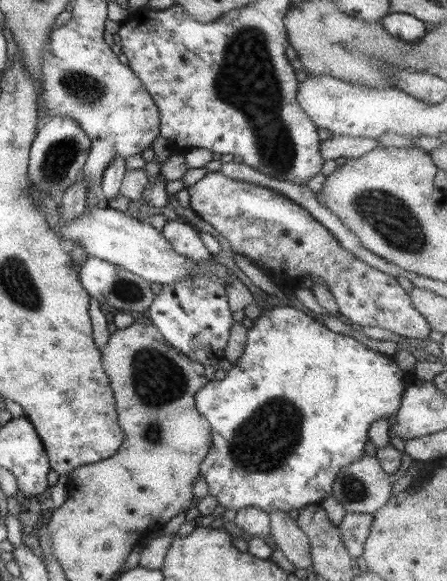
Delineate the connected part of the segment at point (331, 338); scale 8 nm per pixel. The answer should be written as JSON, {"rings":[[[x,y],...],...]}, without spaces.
{"rings":[[[280,304],[277,307],[262,310],[256,320],[252,321],[252,327],[246,330],[246,340],[240,358],[237,358],[236,362],[232,363],[230,370],[225,373],[219,381],[214,378],[207,381],[207,384],[200,388],[194,396],[195,409],[208,422],[210,428],[211,445],[200,463],[199,476],[206,482],[207,494],[216,499],[218,511],[231,508],[237,511],[239,508],[252,506],[258,507],[266,513],[270,513],[272,508],[284,513],[289,510],[299,510],[303,506],[319,503],[322,499],[331,496],[332,482],[334,482],[336,472],[365,455],[364,444],[369,441],[367,430],[370,424],[378,418],[387,420],[388,416],[392,416],[398,410],[398,404],[405,390],[404,386],[412,380],[412,376],[402,371],[394,363],[392,357],[366,348],[351,336],[330,331],[321,322],[294,307]]]}

